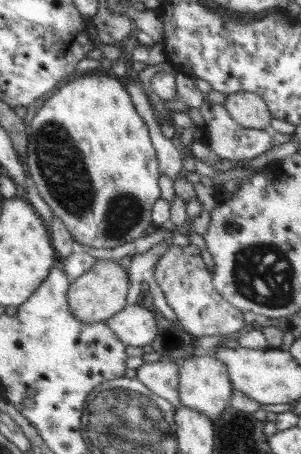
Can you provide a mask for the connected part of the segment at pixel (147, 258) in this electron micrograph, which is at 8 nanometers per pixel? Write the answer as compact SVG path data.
M160 242L156 246L150 248L146 253L135 254L132 257L130 265L126 268L129 277L129 290L127 290L127 305L136 304L141 288L143 288L143 281L147 281L152 275L156 261L165 253L165 250L171 244L167 242Z

